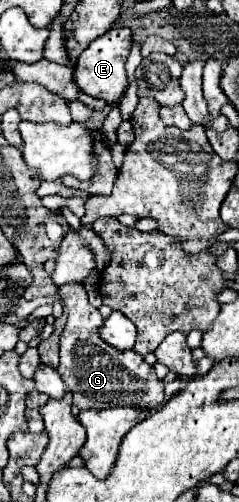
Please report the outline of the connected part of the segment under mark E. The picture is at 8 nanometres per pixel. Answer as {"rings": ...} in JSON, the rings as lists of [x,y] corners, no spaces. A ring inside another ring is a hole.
{"rings":[[[112,28],[110,32],[106,32],[104,36],[96,38],[84,52],[80,52],[78,56],[78,64],[74,68],[74,78],[76,84],[82,92],[86,92],[88,96],[94,98],[102,98],[108,104],[114,104],[122,98],[128,80],[126,80],[126,70],[124,70],[124,62],[128,58],[128,50],[132,44],[132,34],[130,28]]]}

